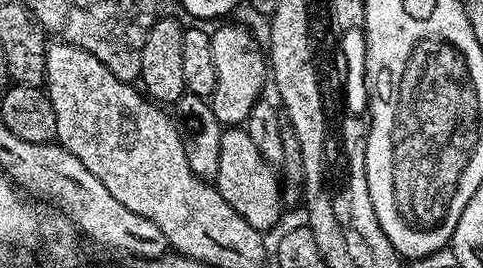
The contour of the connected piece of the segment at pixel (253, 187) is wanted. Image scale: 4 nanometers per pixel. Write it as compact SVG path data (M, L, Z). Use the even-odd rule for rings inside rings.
M228 127L222 135L222 145L218 151L218 175L215 179L216 190L254 227L262 234L267 234L280 221L280 209L282 210L282 185L278 180L278 173L273 166L254 147L250 140L247 128Z

